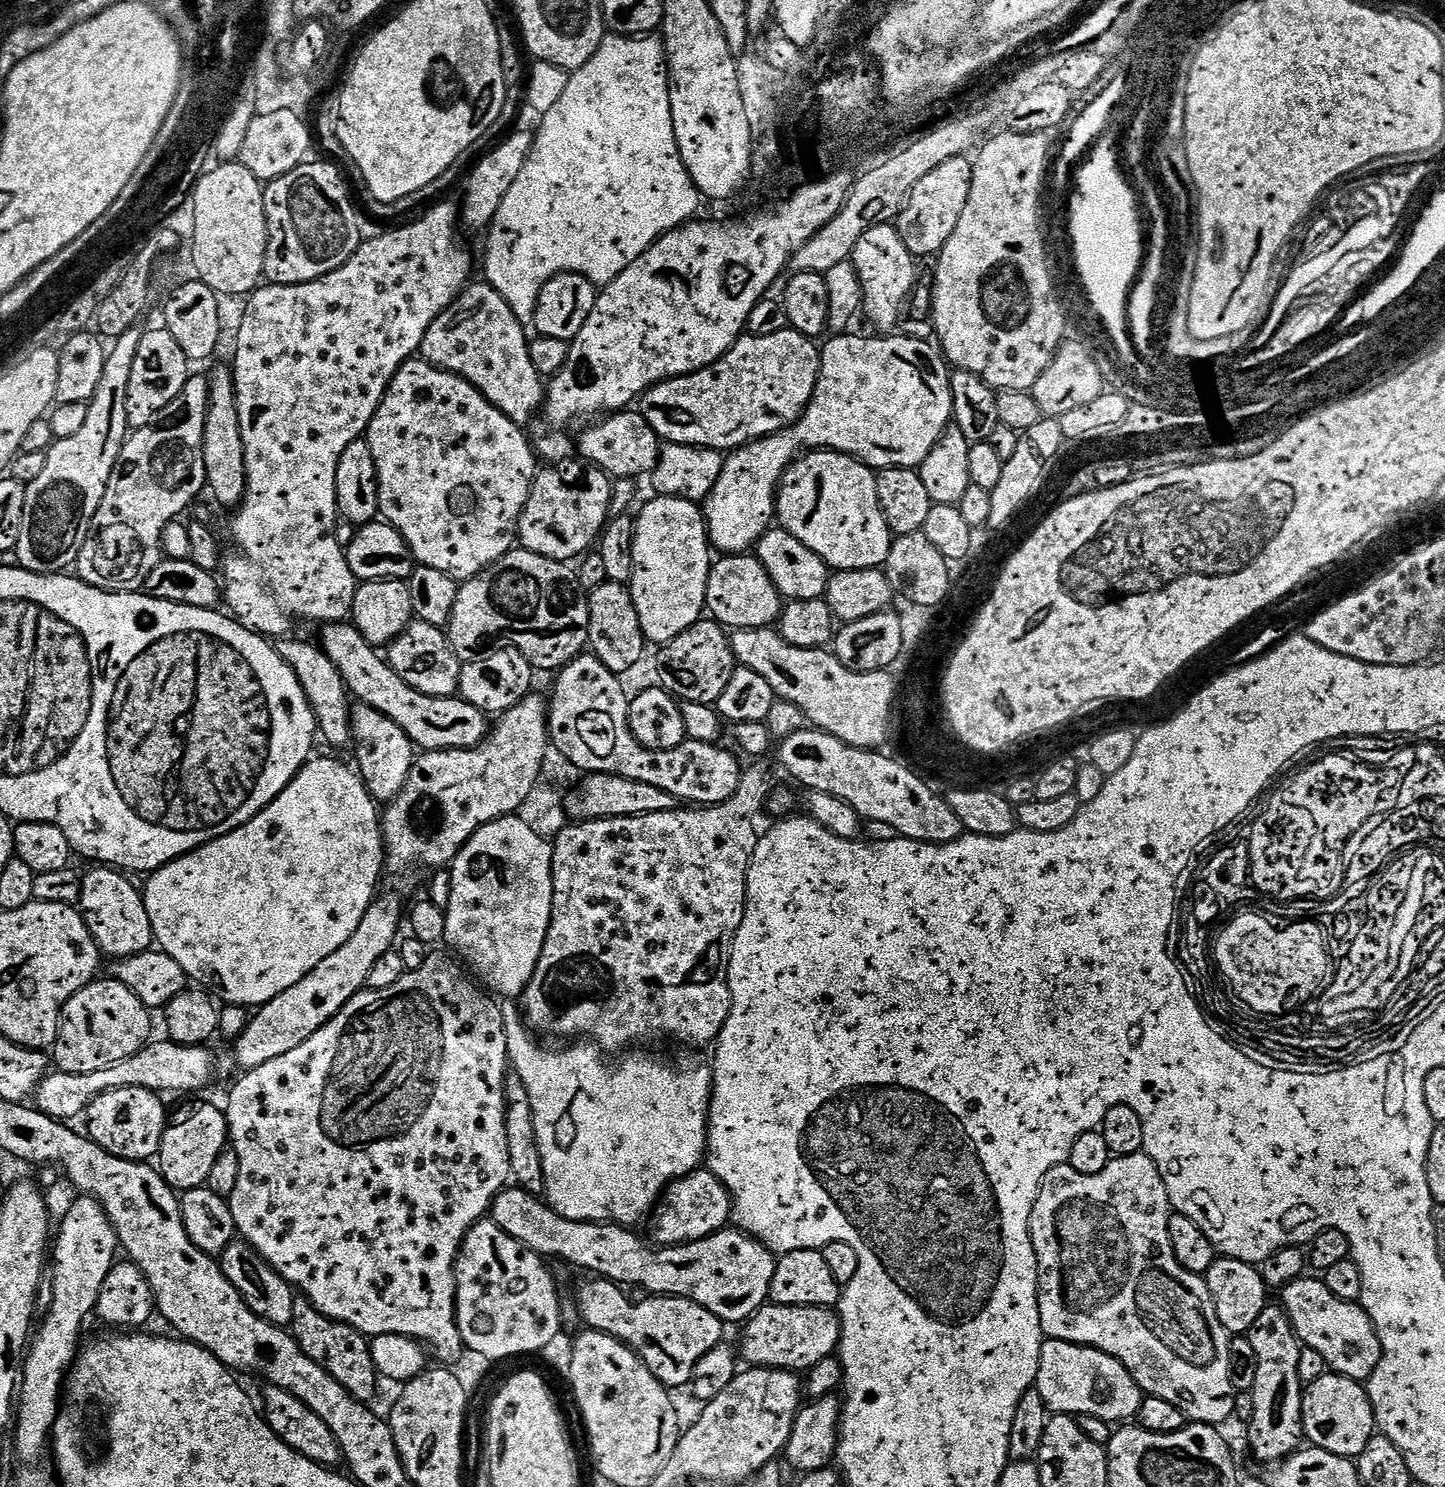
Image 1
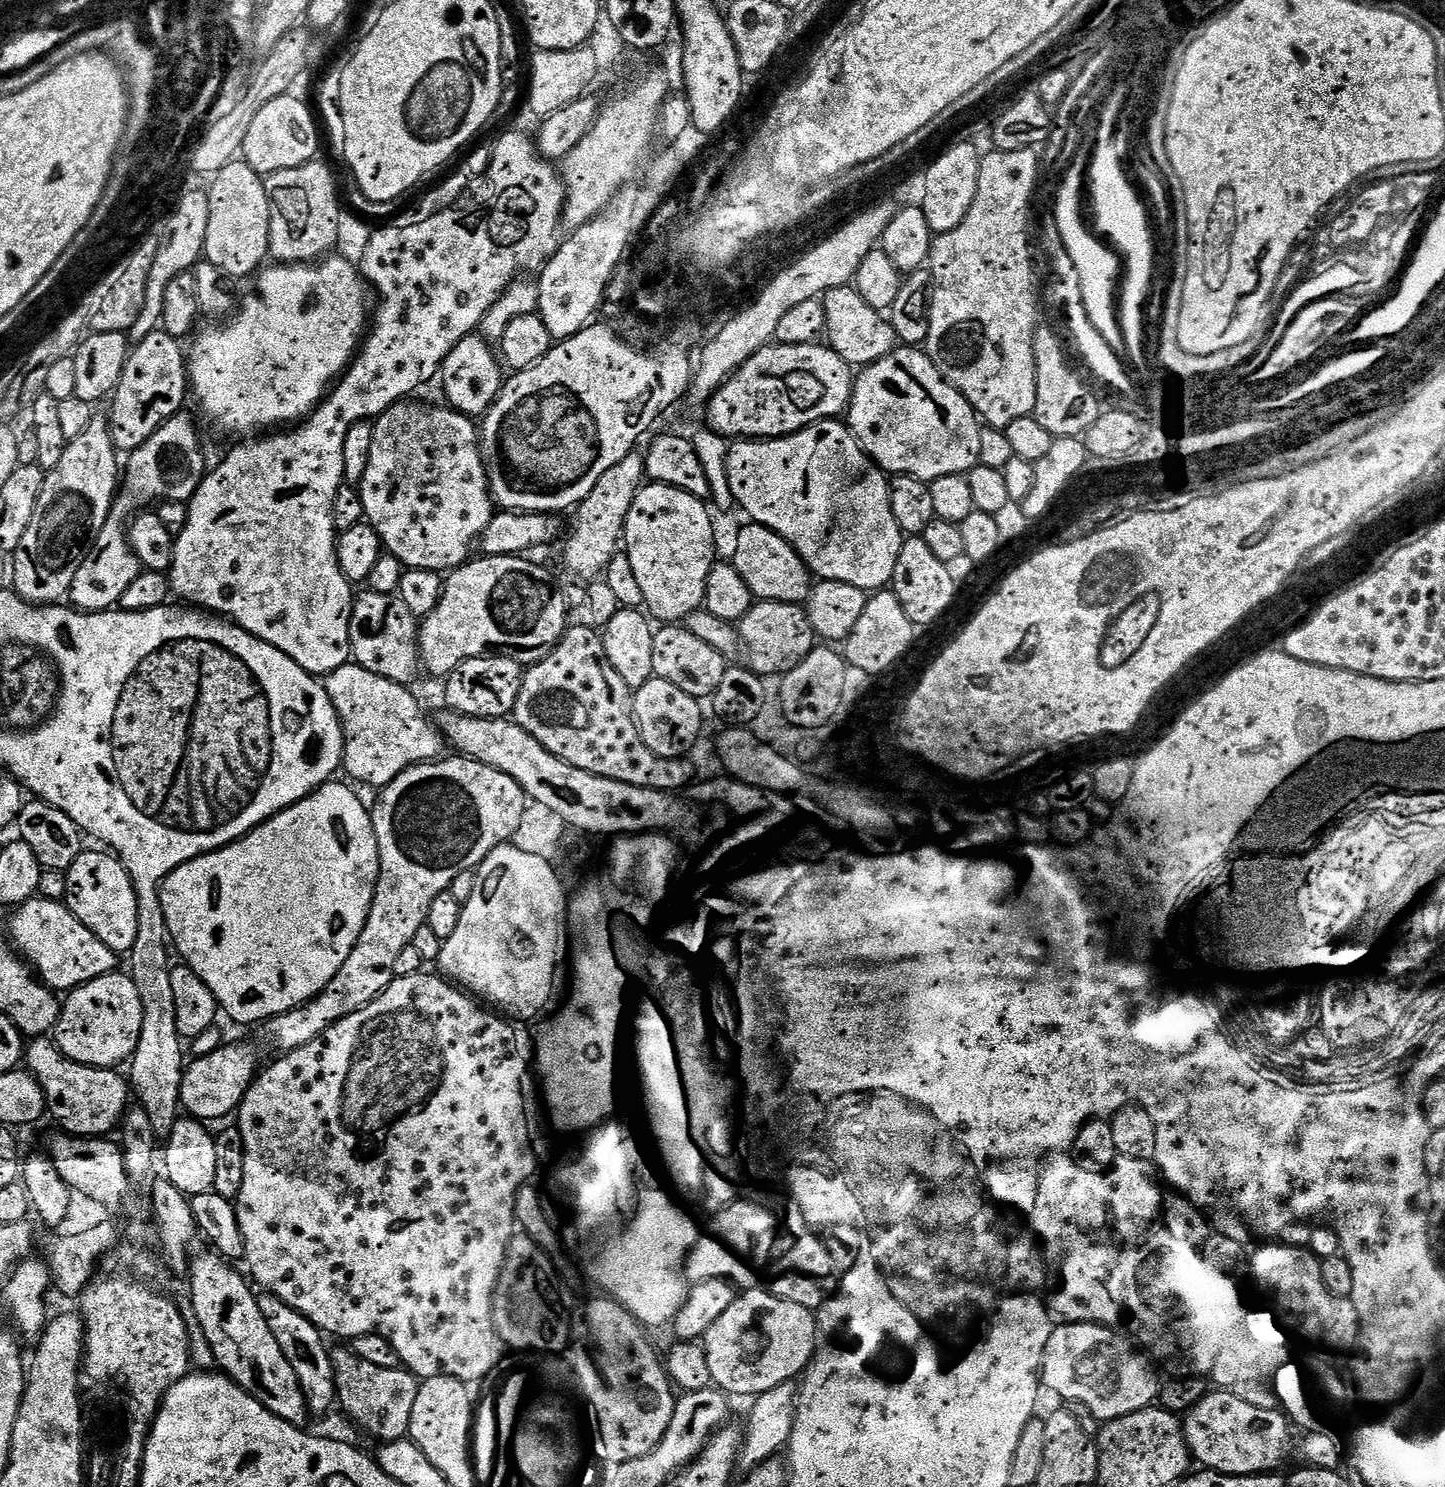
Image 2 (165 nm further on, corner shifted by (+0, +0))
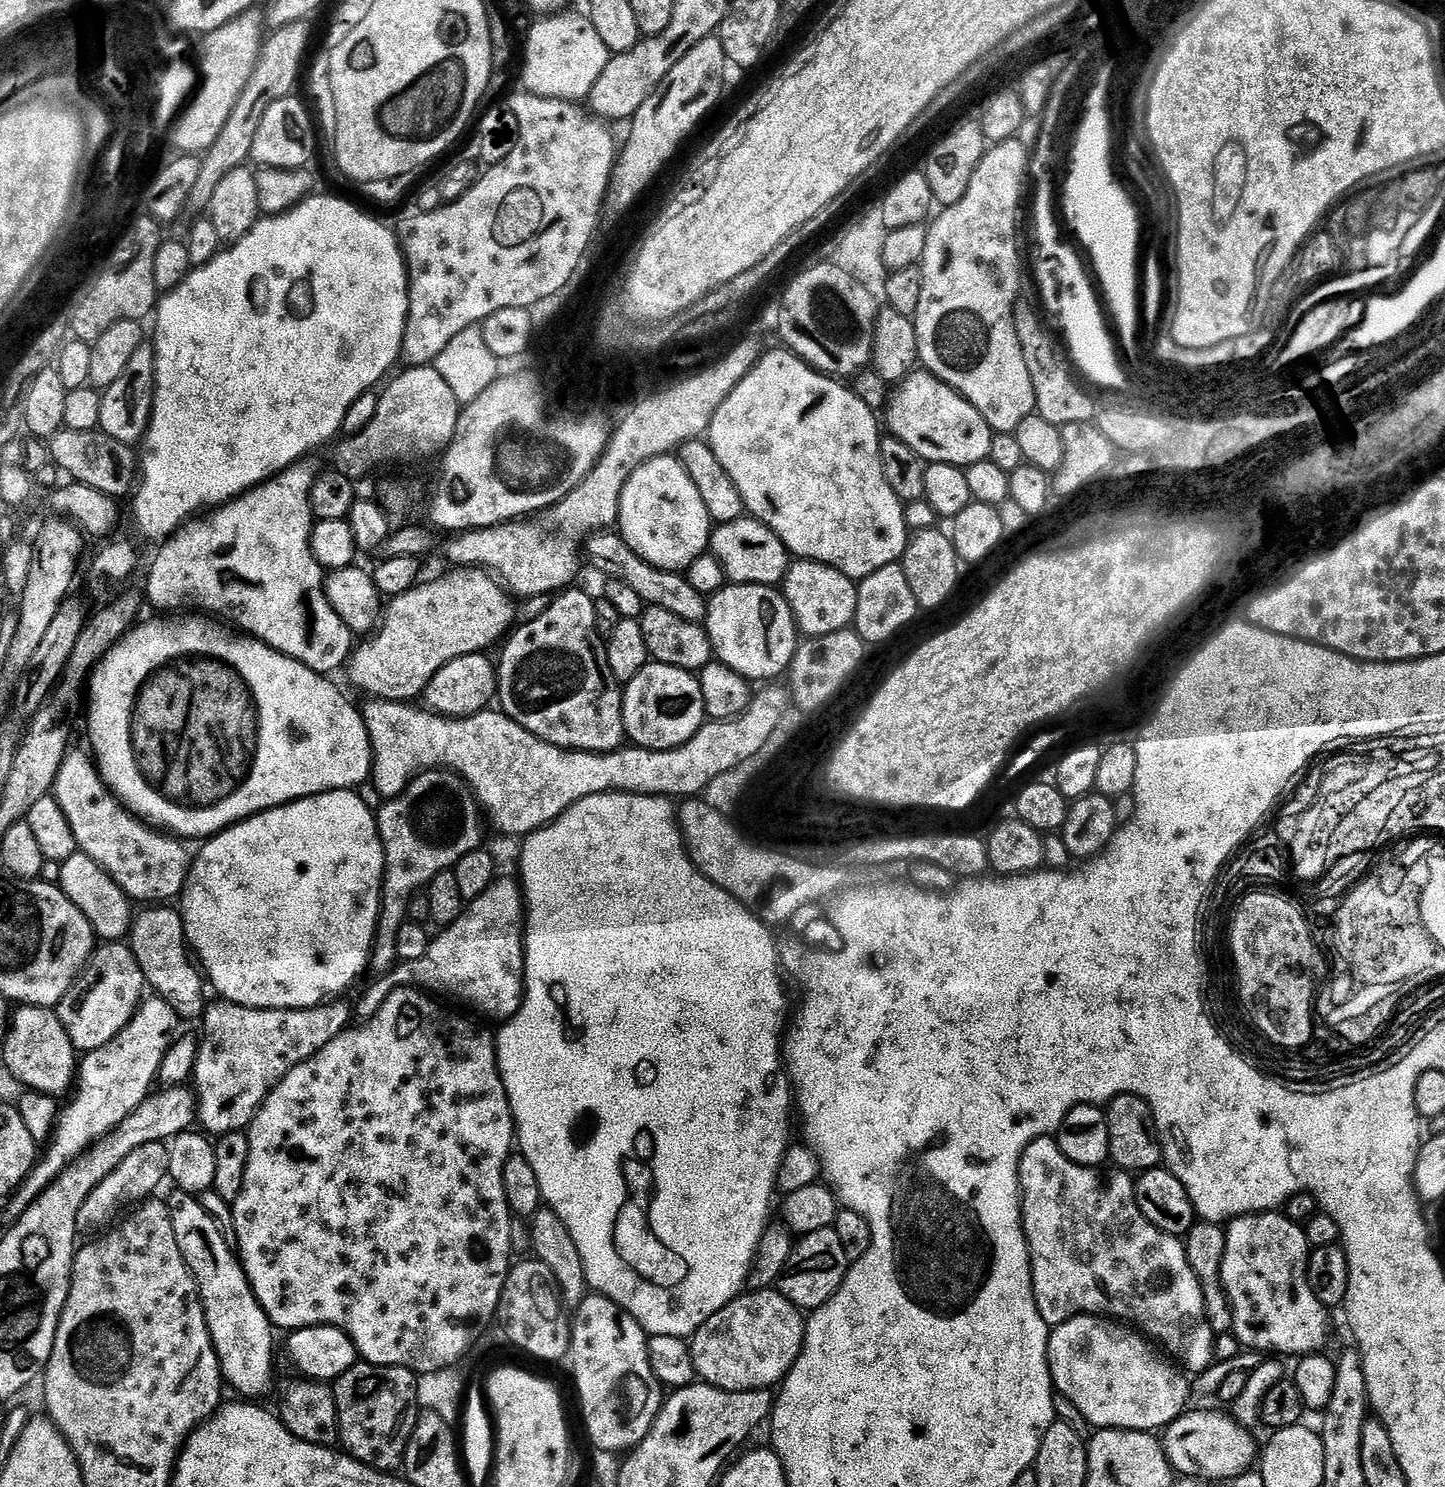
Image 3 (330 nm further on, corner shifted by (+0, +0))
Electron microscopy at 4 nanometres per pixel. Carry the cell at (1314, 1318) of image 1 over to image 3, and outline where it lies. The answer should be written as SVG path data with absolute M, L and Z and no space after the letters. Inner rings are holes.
M1283 1211L1275 1212L1258 1212L1254 1216L1239 1216L1237 1220L1231 1221L1226 1228L1226 1254L1222 1258L1222 1286L1224 1292L1228 1295L1228 1303L1232 1306L1232 1332L1237 1340L1245 1349L1255 1350L1260 1354L1265 1352L1285 1352L1291 1358L1299 1358L1301 1356L1311 1356L1319 1353L1328 1344L1328 1316L1329 1309L1324 1307L1322 1302L1318 1302L1318 1298L1314 1298L1314 1290L1310 1290L1310 1282L1308 1281L1308 1257L1310 1249L1308 1247L1308 1239L1301 1225L1293 1222L1289 1216L1284 1215Z

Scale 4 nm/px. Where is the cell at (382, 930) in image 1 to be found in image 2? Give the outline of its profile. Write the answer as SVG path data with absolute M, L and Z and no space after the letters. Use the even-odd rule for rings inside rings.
M224 1044L185 1067L180 1086L180 1107L191 1119L201 1122L220 1120L231 1112L233 1115L257 1075L256 1052L250 1045Z

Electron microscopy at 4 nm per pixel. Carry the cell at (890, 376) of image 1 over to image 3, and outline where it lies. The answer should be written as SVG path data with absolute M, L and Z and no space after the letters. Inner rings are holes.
M914 370L891 389L882 416L887 431L906 442L928 464L967 466L989 459L991 454L994 433L986 418L970 406L966 397L927 370Z

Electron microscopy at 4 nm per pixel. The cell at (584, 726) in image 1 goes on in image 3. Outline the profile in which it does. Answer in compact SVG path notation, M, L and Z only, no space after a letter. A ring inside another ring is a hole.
M561 591L545 612L521 623L503 641L500 664L498 660L498 704L500 700L499 707L506 715L546 743L570 751L613 752L626 740L624 719L620 717L624 705L622 685L610 670L606 640L595 625L596 600L584 592L572 591Z

